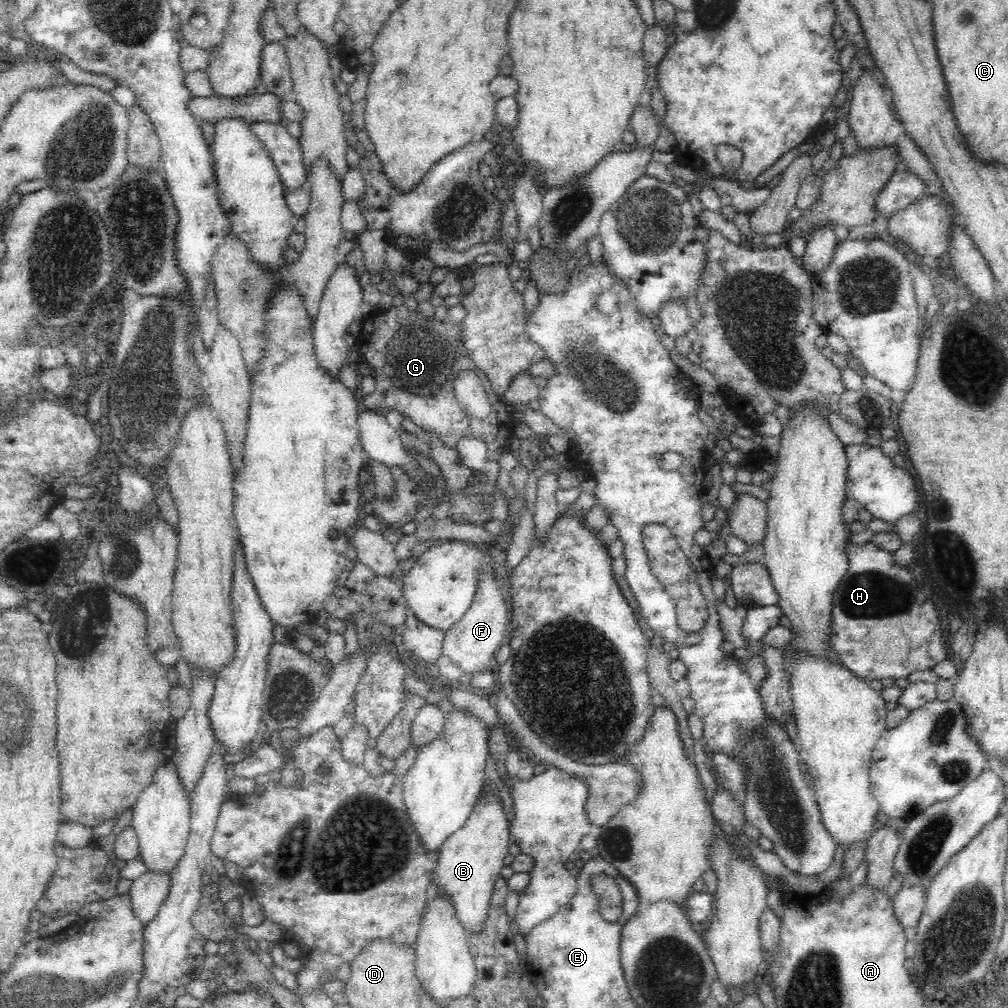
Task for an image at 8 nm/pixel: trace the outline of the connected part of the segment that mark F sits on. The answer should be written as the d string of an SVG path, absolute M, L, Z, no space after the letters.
M482 571L479 574L478 594L474 598L474 604L465 612L460 622L445 632L442 655L450 658L462 674L471 674L472 677L483 672L491 674L497 651L510 632L508 614L510 613L496 583L496 577Z

